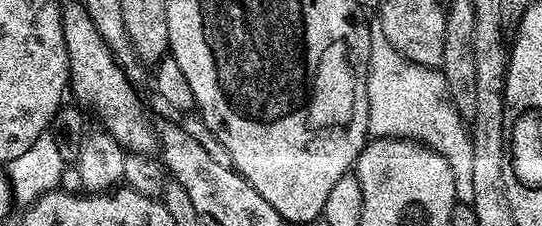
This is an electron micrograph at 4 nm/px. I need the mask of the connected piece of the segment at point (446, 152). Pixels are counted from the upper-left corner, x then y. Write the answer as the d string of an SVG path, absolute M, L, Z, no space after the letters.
M380 22L369 23L371 57L367 69L367 125L372 138L410 138L422 141L439 153L454 174L459 197L471 197L472 148L471 133L461 114L455 109L440 70L424 67L399 53L383 33Z

